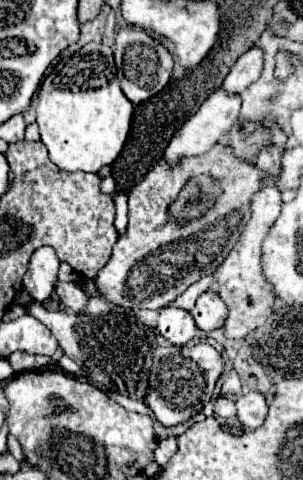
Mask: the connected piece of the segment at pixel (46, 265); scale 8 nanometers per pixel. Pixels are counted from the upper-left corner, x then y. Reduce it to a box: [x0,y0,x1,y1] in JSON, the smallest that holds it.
[23,246,59,302]

